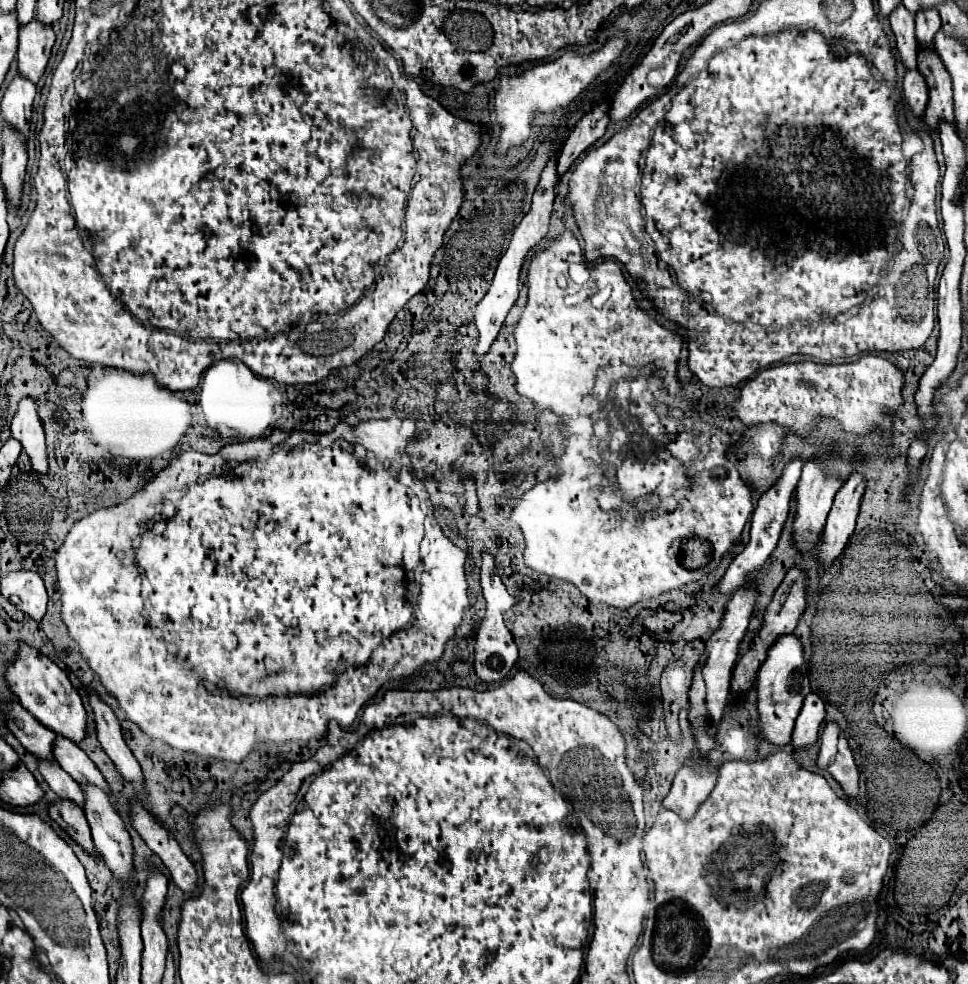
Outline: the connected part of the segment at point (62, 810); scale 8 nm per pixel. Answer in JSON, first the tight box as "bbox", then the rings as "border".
{"bbox":[50,799,100,859],"border":[[[58,799],[50,805],[50,817],[94,859],[100,859],[100,853],[94,849],[94,841],[90,837],[90,825],[86,821],[84,811],[74,805],[74,801]]]}

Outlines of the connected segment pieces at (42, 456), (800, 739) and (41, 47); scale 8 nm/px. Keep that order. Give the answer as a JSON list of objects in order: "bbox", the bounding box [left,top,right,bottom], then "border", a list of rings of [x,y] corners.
[{"bbox":[12,397,46,473],"border":[[[22,397],[18,411],[12,419],[12,437],[16,437],[32,461],[32,469],[46,473],[46,445],[44,445],[44,427],[36,411],[34,397]]]},{"bbox":[792,693,826,747],"border":[[[808,693],[804,707],[796,719],[796,727],[792,733],[792,743],[794,747],[806,747],[812,745],[818,737],[820,723],[826,717],[826,703],[818,693]]]},{"bbox":[18,21,56,83],"border":[[[30,21],[20,25],[20,47],[18,47],[18,73],[38,83],[42,77],[56,33],[52,25],[42,25],[40,21]]]}]

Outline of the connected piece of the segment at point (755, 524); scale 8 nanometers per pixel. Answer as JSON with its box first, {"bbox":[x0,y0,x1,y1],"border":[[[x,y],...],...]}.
{"bbox":[714,457,804,595],"border":[[[794,457],[786,463],[784,467],[784,473],[782,477],[776,481],[774,487],[770,487],[758,501],[754,513],[752,513],[752,529],[750,529],[750,543],[746,545],[746,549],[730,563],[726,575],[720,579],[720,583],[714,587],[714,595],[732,595],[736,589],[740,589],[750,573],[758,571],[764,567],[764,563],[770,559],[772,551],[776,549],[778,545],[778,539],[780,539],[780,533],[782,533],[782,527],[788,519],[788,511],[790,511],[790,499],[794,497],[796,493],[796,485],[800,481],[800,475],[802,475],[802,465],[804,465],[804,459],[802,457]]]}

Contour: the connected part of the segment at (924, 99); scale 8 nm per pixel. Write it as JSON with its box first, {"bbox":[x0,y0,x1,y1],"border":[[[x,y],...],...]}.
{"bbox":[902,71,928,117],"border":[[[908,71],[902,83],[902,91],[914,117],[922,117],[928,105],[928,89],[926,89],[926,81],[922,79],[922,75],[918,71]]]}

